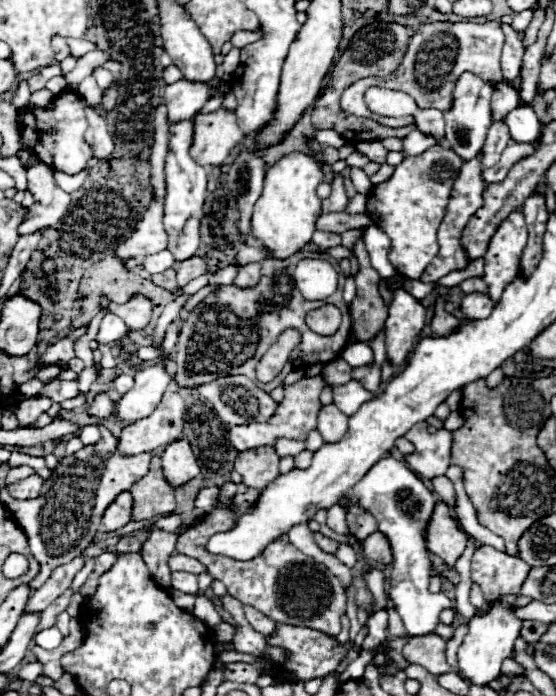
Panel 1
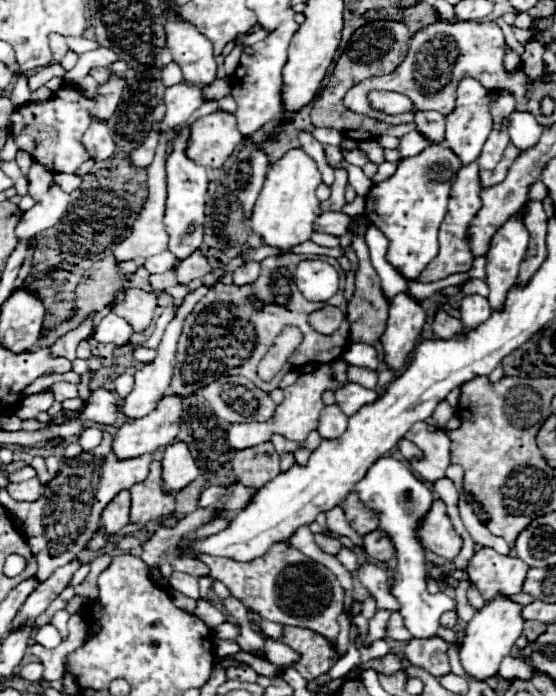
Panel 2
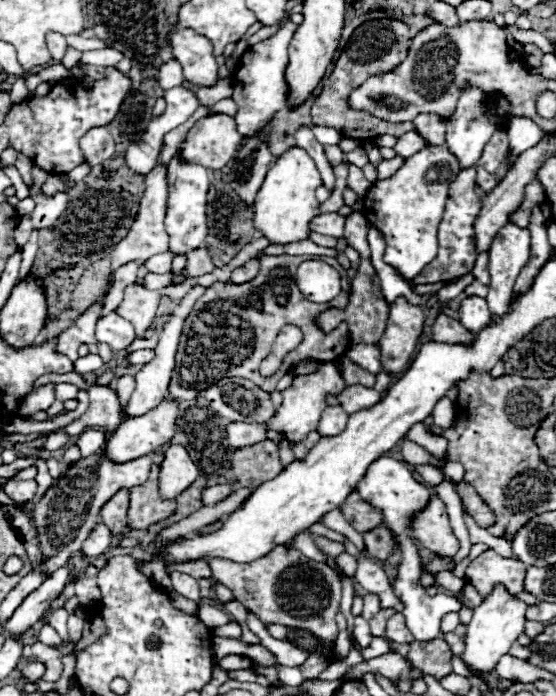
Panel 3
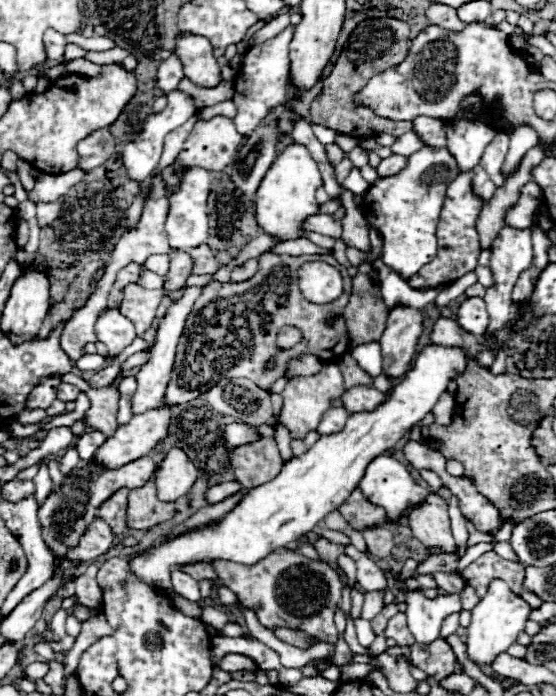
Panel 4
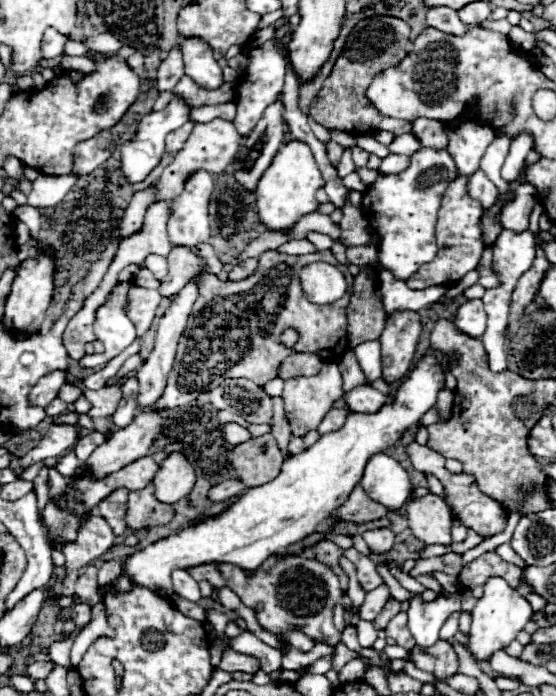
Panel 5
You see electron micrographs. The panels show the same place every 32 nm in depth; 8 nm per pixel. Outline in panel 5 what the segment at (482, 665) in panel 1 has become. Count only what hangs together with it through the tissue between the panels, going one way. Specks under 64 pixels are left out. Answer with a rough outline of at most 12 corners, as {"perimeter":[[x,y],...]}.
{"perimeter":[[488,578],[472,610],[472,654],[488,660],[532,620],[524,594]]}

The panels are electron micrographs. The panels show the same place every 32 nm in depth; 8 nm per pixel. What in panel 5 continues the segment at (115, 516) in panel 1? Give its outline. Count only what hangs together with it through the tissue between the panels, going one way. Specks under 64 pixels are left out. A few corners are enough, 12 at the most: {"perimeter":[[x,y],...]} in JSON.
{"perimeter":[[114,490],[100,502],[116,536],[126,532],[126,500],[130,490]]}

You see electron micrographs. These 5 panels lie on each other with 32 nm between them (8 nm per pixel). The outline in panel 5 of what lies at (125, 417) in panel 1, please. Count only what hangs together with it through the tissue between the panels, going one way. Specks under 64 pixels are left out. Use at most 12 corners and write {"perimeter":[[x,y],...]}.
{"perimeter":[[198,288],[174,296],[158,322],[156,344],[138,370],[138,410],[164,392]]}

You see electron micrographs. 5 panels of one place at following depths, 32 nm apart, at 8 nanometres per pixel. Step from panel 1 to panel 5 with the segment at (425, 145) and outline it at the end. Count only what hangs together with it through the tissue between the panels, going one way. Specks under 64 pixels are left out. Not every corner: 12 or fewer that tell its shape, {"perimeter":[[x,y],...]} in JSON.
{"perimeter":[[412,134],[396,136],[390,154],[414,154],[420,142]]}

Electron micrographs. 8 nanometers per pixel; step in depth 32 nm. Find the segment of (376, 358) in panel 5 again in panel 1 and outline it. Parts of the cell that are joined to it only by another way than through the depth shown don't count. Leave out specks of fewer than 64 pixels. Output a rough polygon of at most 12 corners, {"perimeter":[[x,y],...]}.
{"perimeter":[[348,344],[340,356],[348,364],[374,364],[368,344]]}

